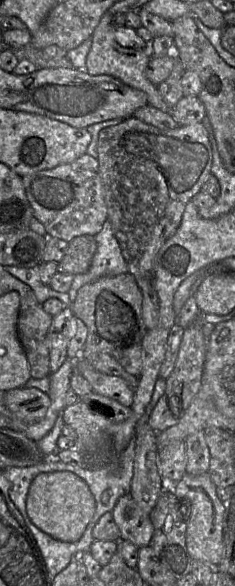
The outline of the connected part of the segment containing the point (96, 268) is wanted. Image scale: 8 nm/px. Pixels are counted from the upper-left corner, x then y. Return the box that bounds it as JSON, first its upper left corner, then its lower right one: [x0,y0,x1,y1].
[68,219,129,302]

